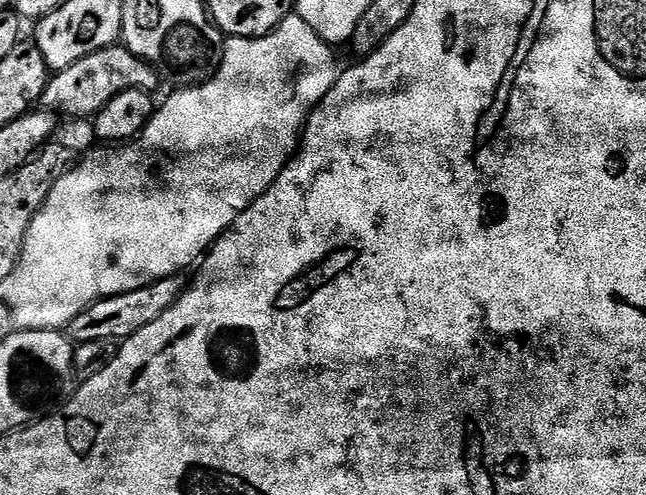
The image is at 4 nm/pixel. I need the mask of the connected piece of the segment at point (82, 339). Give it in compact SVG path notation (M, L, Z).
M183 275L168 276L165 280L159 280L150 286L142 286L133 292L95 300L85 312L78 314L78 318L69 322L66 329L67 335L76 344L98 342L99 340L123 342L129 336L138 334L138 330L142 330L142 326L150 326L150 322L162 318L162 314L166 314L166 310L170 310L170 306L174 306L174 302L178 302L178 298L186 287L184 279Z

